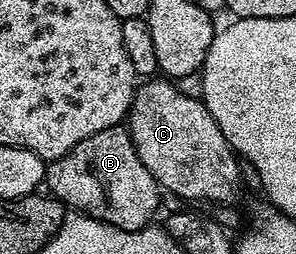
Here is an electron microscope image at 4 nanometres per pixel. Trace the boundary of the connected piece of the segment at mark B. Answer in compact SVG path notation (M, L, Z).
M126 127L97 130L85 142L77 142L61 158L47 164L45 188L68 209L82 212L102 224L112 224L121 230L136 232L148 227L159 208L161 189L149 174L145 162L137 158L137 150Z

